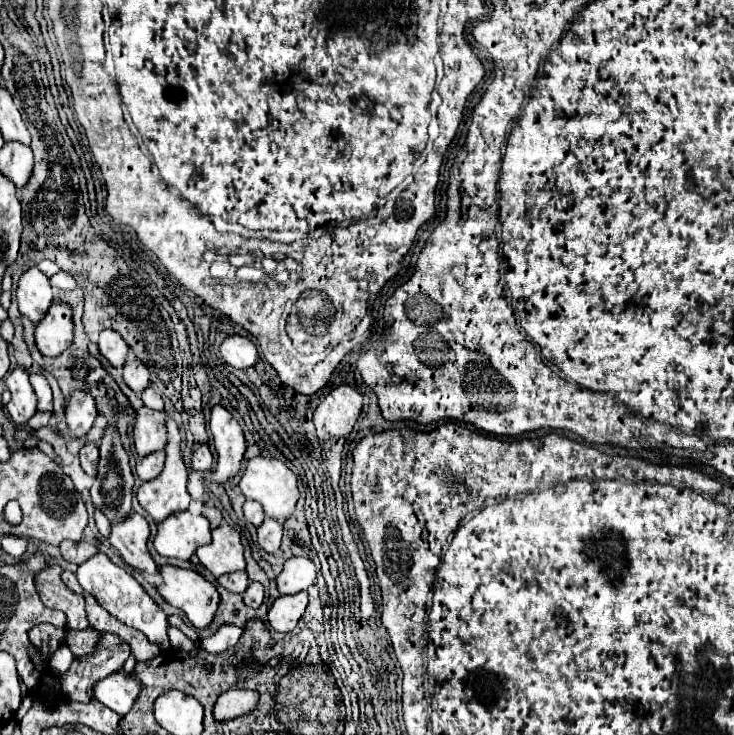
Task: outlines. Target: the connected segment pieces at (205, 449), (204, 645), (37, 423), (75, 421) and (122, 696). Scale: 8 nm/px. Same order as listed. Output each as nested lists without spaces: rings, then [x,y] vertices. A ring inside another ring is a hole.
[[[197,444],[193,448],[193,458],[191,458],[191,466],[195,470],[211,470],[213,466],[213,456],[207,444]]]
[[[223,624],[213,636],[207,636],[207,638],[201,638],[199,640],[199,648],[205,650],[205,652],[211,652],[211,654],[219,654],[219,652],[225,652],[229,648],[233,648],[241,636],[241,628],[237,626],[227,626]]]
[[[37,411],[35,415],[29,420],[28,425],[34,430],[38,430],[48,425],[52,412]]]
[[[75,390],[75,394],[71,394],[71,400],[67,400],[65,404],[65,420],[67,420],[69,430],[77,438],[85,436],[89,428],[93,426],[95,416],[97,416],[97,408],[91,394],[83,390]]]
[[[121,670],[95,684],[95,698],[101,704],[109,706],[119,716],[125,716],[135,704],[139,690],[141,690],[141,682],[133,676],[133,672]]]

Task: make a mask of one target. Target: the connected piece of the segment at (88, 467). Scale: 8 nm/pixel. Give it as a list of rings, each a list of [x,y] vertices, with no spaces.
[[[85,442],[81,452],[79,452],[79,458],[81,458],[81,468],[85,470],[85,474],[95,476],[97,474],[97,462],[99,462],[99,448],[93,442]]]

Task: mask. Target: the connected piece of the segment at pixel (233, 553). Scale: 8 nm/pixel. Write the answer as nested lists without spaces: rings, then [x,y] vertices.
[[[223,522],[211,534],[213,534],[213,542],[209,546],[197,548],[197,556],[201,564],[215,578],[229,572],[243,570],[245,558],[243,558],[243,544],[241,544],[239,532]]]

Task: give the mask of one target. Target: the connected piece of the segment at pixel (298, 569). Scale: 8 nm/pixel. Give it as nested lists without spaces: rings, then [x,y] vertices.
[[[293,556],[285,562],[277,576],[277,588],[281,594],[297,594],[307,590],[315,582],[315,564],[309,558]]]

